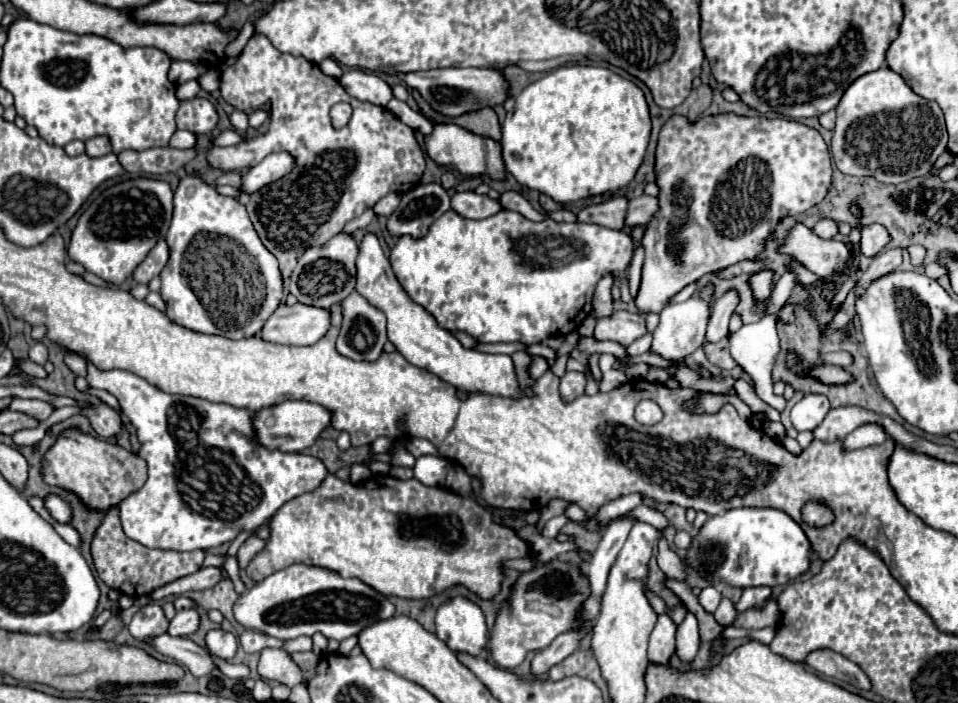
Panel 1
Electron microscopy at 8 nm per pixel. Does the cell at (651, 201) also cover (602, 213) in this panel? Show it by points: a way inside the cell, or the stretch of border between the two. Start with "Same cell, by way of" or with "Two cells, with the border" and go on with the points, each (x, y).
Two cells, with the border (627, 229), (625, 220), (628, 205), (630, 204), (630, 198)

